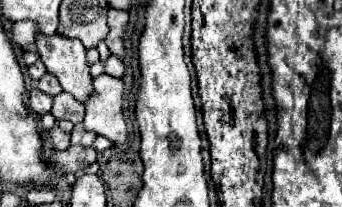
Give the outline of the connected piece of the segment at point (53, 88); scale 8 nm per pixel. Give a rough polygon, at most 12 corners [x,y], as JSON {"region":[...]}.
{"region":[[45,74],[37,88],[49,96],[61,92],[59,80]]}

